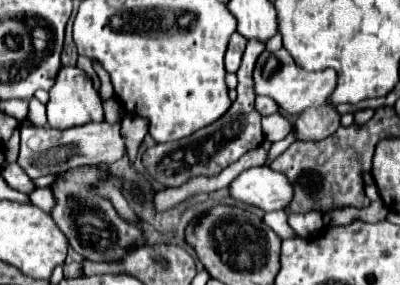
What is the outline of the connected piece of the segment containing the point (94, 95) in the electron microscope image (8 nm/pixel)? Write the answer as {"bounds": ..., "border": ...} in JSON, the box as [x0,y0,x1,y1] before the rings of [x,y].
{"bounds":[46,66,104,130],"border":[[[60,66],[54,86],[50,88],[48,94],[50,94],[50,100],[48,100],[46,108],[48,108],[48,126],[50,128],[64,130],[64,128],[72,128],[72,126],[82,126],[86,122],[102,122],[104,120],[100,96],[92,86],[90,76],[80,68]]]}

